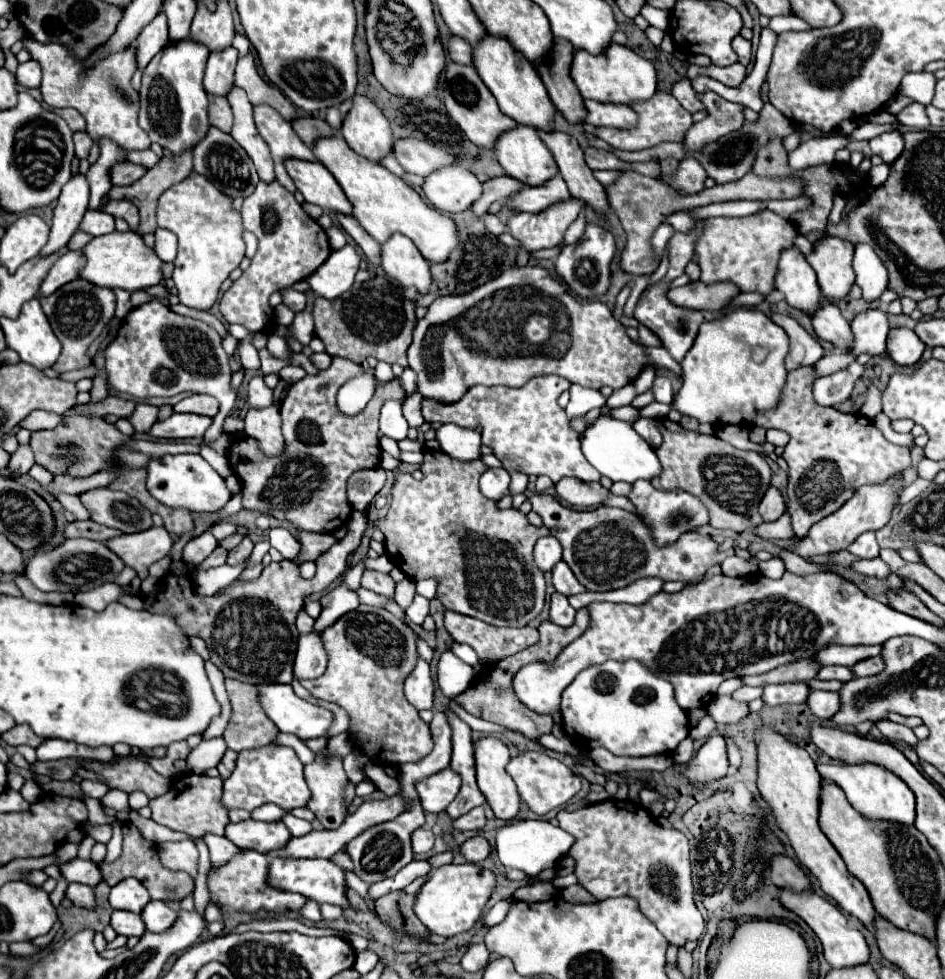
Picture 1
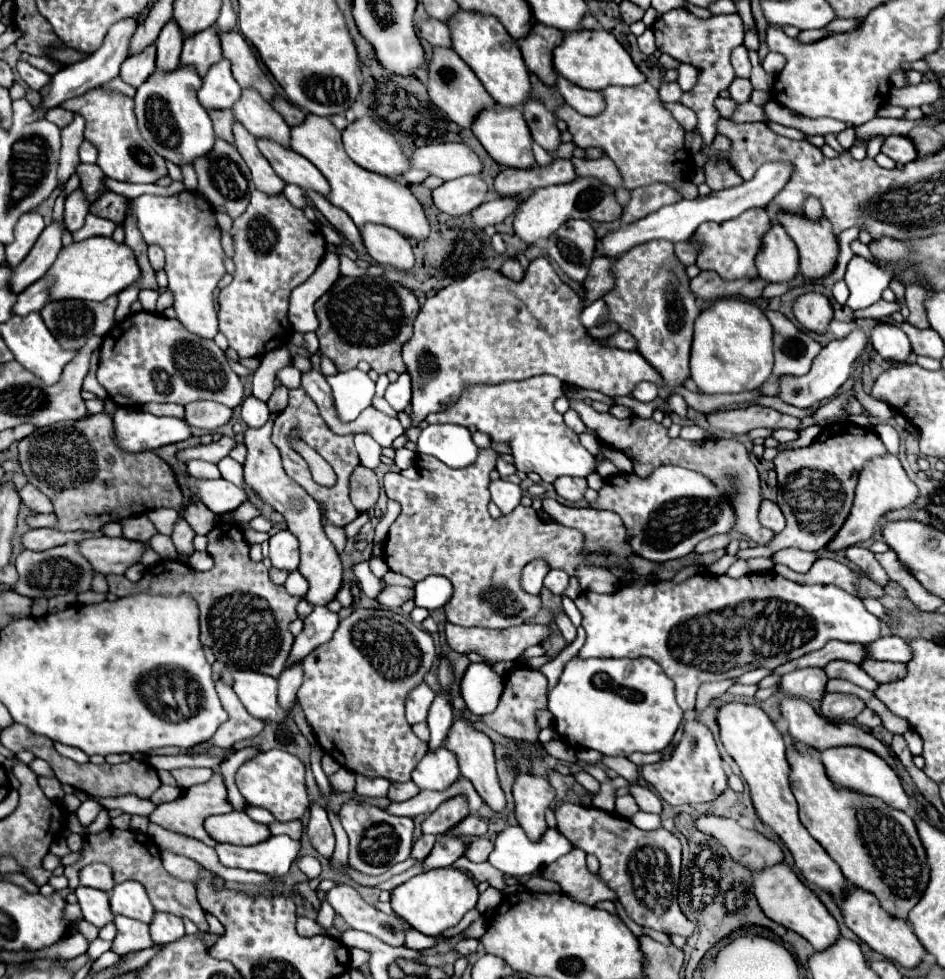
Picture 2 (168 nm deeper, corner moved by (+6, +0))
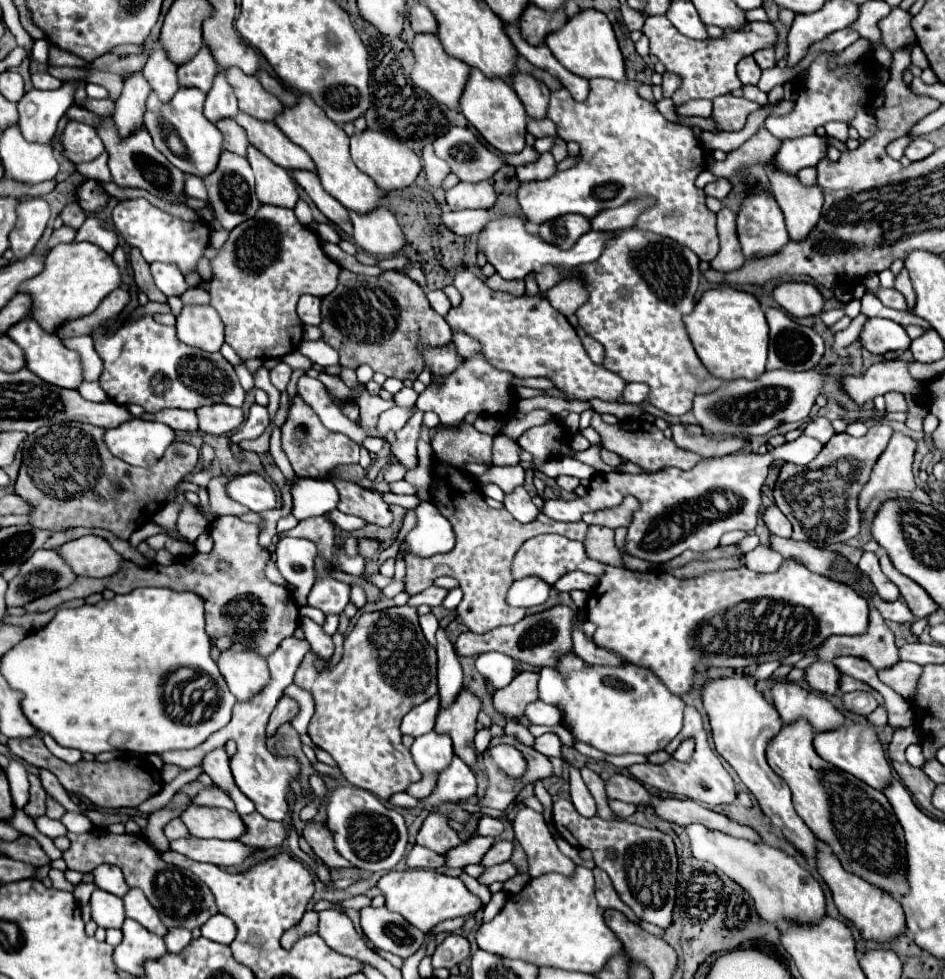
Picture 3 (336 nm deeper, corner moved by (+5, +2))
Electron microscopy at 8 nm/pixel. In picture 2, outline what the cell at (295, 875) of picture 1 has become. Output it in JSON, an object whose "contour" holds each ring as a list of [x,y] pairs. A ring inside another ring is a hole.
{"contour":[[[337,884],[333,890],[327,892],[327,900],[335,908],[335,912],[347,920],[351,928],[367,932],[395,948],[405,944],[405,932],[411,930],[409,924],[367,904],[355,888],[347,884]]]}

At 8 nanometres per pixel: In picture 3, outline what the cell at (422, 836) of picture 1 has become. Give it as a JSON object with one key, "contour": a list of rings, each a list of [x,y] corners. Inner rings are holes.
{"contour":[[[416,844],[408,858],[406,858],[406,864],[410,868],[424,868],[424,870],[436,870],[440,866],[444,866],[444,856],[442,854],[436,854],[434,850],[426,848],[426,846],[420,846]]]}

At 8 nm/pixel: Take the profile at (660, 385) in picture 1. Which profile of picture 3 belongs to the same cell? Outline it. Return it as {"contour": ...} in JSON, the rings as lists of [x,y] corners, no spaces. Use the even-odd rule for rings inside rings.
{"contour":[[[630,382],[622,394],[622,400],[628,404],[640,404],[648,398],[650,388],[644,382]]]}

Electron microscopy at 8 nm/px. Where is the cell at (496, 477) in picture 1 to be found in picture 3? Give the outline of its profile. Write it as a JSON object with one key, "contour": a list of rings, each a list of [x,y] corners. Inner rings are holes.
{"contour":[[[524,486],[514,488],[504,496],[504,508],[518,520],[518,522],[532,522],[538,516],[538,508],[532,504],[530,494],[524,490]]]}

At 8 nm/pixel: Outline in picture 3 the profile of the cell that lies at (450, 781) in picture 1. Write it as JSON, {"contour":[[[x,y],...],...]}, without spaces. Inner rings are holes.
{"contour":[[[436,732],[418,736],[410,750],[414,756],[414,764],[418,766],[422,776],[444,772],[454,758],[452,740],[446,734],[436,734]]]}

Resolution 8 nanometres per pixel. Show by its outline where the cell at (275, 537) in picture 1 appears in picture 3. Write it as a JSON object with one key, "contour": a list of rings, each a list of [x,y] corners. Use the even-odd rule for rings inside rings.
{"contour":[[[282,538],[276,544],[276,566],[288,584],[296,586],[298,606],[306,604],[306,596],[314,582],[316,544],[304,538]]]}

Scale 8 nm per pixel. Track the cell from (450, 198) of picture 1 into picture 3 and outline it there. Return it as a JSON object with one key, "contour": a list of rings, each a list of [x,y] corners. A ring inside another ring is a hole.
{"contour":[[[460,182],[454,188],[446,190],[446,206],[450,210],[468,210],[468,208],[492,208],[496,194],[490,182]]]}

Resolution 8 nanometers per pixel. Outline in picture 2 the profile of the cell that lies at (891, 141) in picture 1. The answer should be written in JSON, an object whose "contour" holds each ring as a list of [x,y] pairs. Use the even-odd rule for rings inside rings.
{"contour":[[[887,136],[881,152],[899,164],[907,164],[917,158],[915,144],[911,144],[911,138],[907,136]]]}

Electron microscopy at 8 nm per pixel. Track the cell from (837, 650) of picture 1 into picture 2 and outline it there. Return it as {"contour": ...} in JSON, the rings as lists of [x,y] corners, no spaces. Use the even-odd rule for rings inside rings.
{"contour":[[[899,636],[879,638],[867,644],[867,654],[873,660],[891,660],[891,662],[909,662],[911,660],[911,646]]]}

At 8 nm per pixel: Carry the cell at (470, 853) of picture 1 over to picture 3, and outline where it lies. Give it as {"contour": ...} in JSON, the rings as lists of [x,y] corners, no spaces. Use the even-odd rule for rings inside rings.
{"contour":[[[496,840],[496,842],[492,844],[492,848],[484,854],[482,864],[484,864],[484,866],[494,866],[494,864],[506,862],[506,860],[510,860],[510,854],[512,854],[512,842]]]}

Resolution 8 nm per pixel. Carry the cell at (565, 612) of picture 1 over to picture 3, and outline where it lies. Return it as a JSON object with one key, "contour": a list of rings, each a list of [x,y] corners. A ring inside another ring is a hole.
{"contour":[[[572,628],[572,650],[576,654],[580,654],[580,658],[584,658],[586,662],[592,662],[592,664],[620,664],[622,658],[616,656],[614,652],[608,652],[604,648],[598,648],[590,638],[584,636],[584,632],[580,628]]]}

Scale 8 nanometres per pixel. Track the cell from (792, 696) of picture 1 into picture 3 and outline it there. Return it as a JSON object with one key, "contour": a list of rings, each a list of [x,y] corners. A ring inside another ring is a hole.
{"contour":[[[814,662],[806,668],[806,682],[820,694],[834,694],[838,690],[840,672],[830,662]]]}

